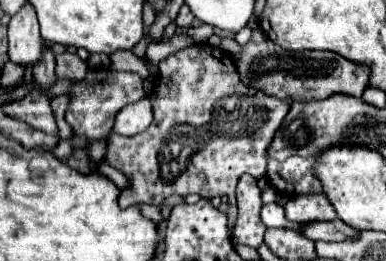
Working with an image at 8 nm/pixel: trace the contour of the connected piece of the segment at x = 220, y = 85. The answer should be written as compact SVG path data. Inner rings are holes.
M193 45L169 55L159 63L159 79L153 89L151 103L155 117L143 133L133 137L121 137L111 133L107 137L107 153L103 161L125 173L131 183L127 189L121 189L117 199L119 207L131 207L141 203L157 207L169 195L197 193L207 199L217 195L228 195L229 207L226 213L232 242L238 214L235 196L237 179L243 173L249 173L257 179L265 175L267 143L271 143L275 131L281 127L291 107L291 99L279 99L277 95L267 95L265 91L255 91L253 87L243 85L235 61L231 57L217 57L215 47L211 45Z

